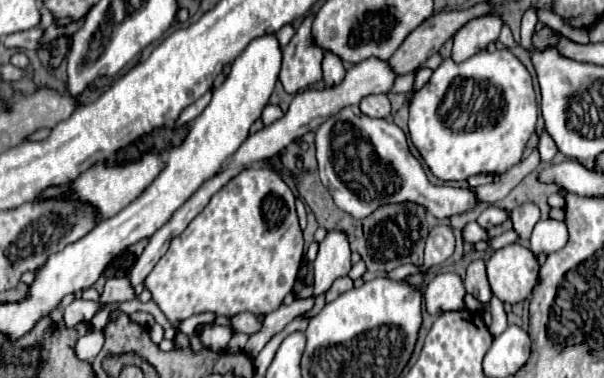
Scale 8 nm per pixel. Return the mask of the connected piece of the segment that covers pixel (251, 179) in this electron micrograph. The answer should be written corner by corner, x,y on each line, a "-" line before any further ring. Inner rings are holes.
253,165
237,173
225,187
221,187
207,207
177,235
169,251
157,261
145,279
153,301
175,323
191,315
213,311
217,315
235,315
249,311
253,315
271,313
283,305
283,297
293,291
297,269
303,255
303,233
295,213
295,195
287,183
269,167

